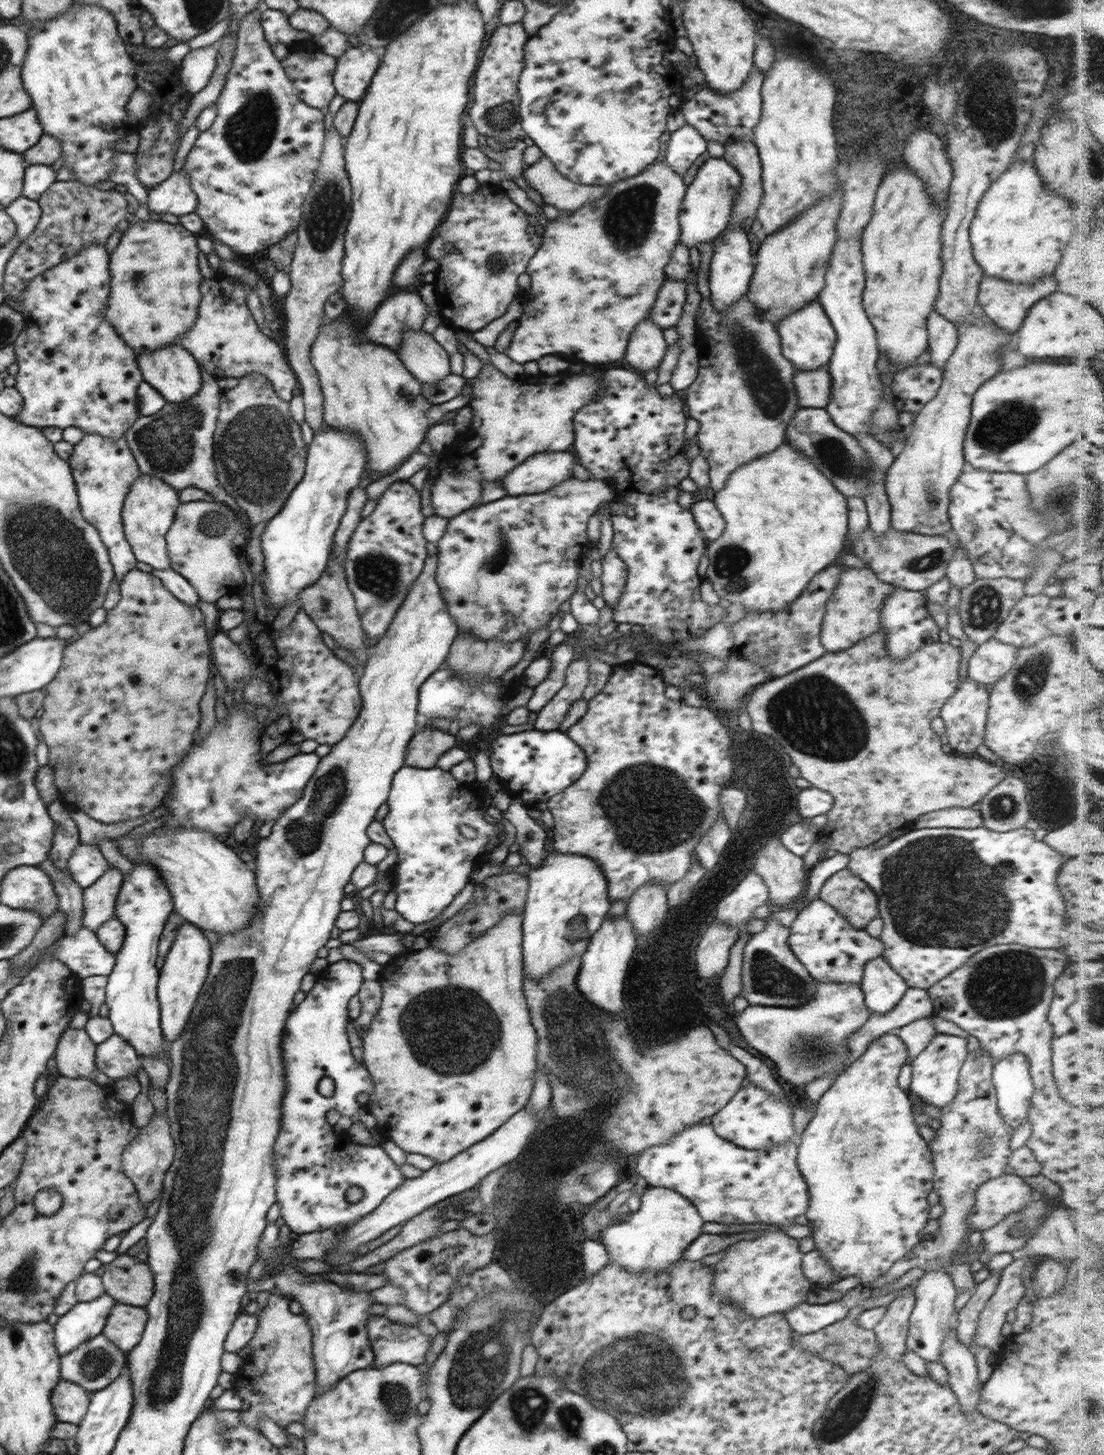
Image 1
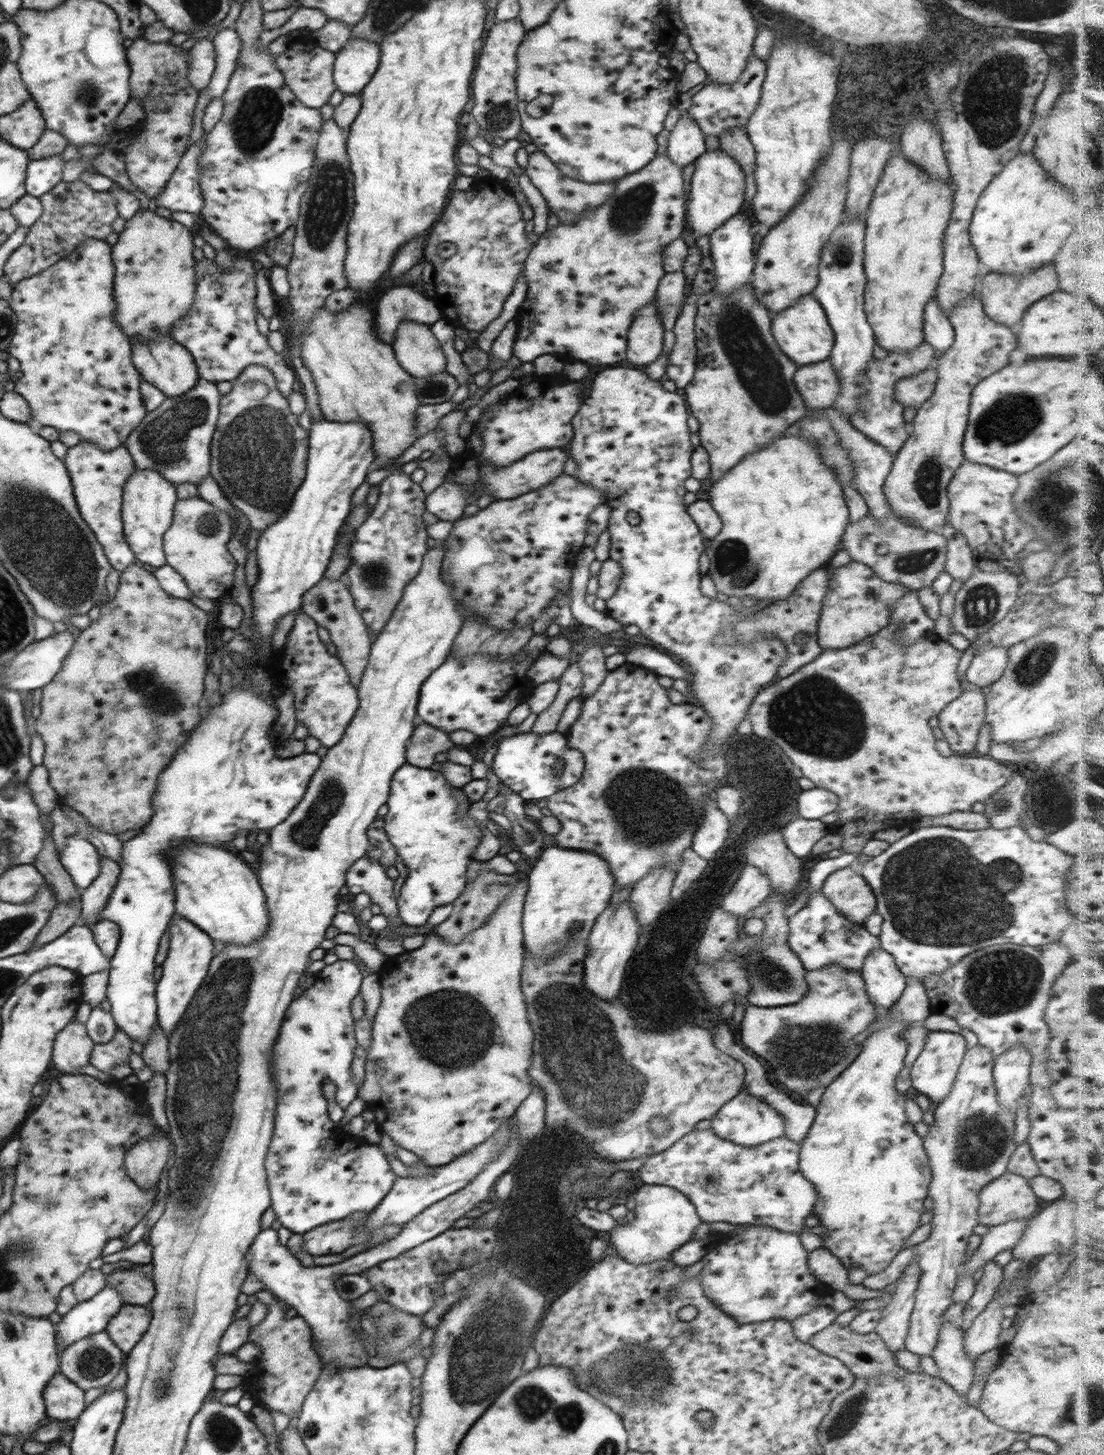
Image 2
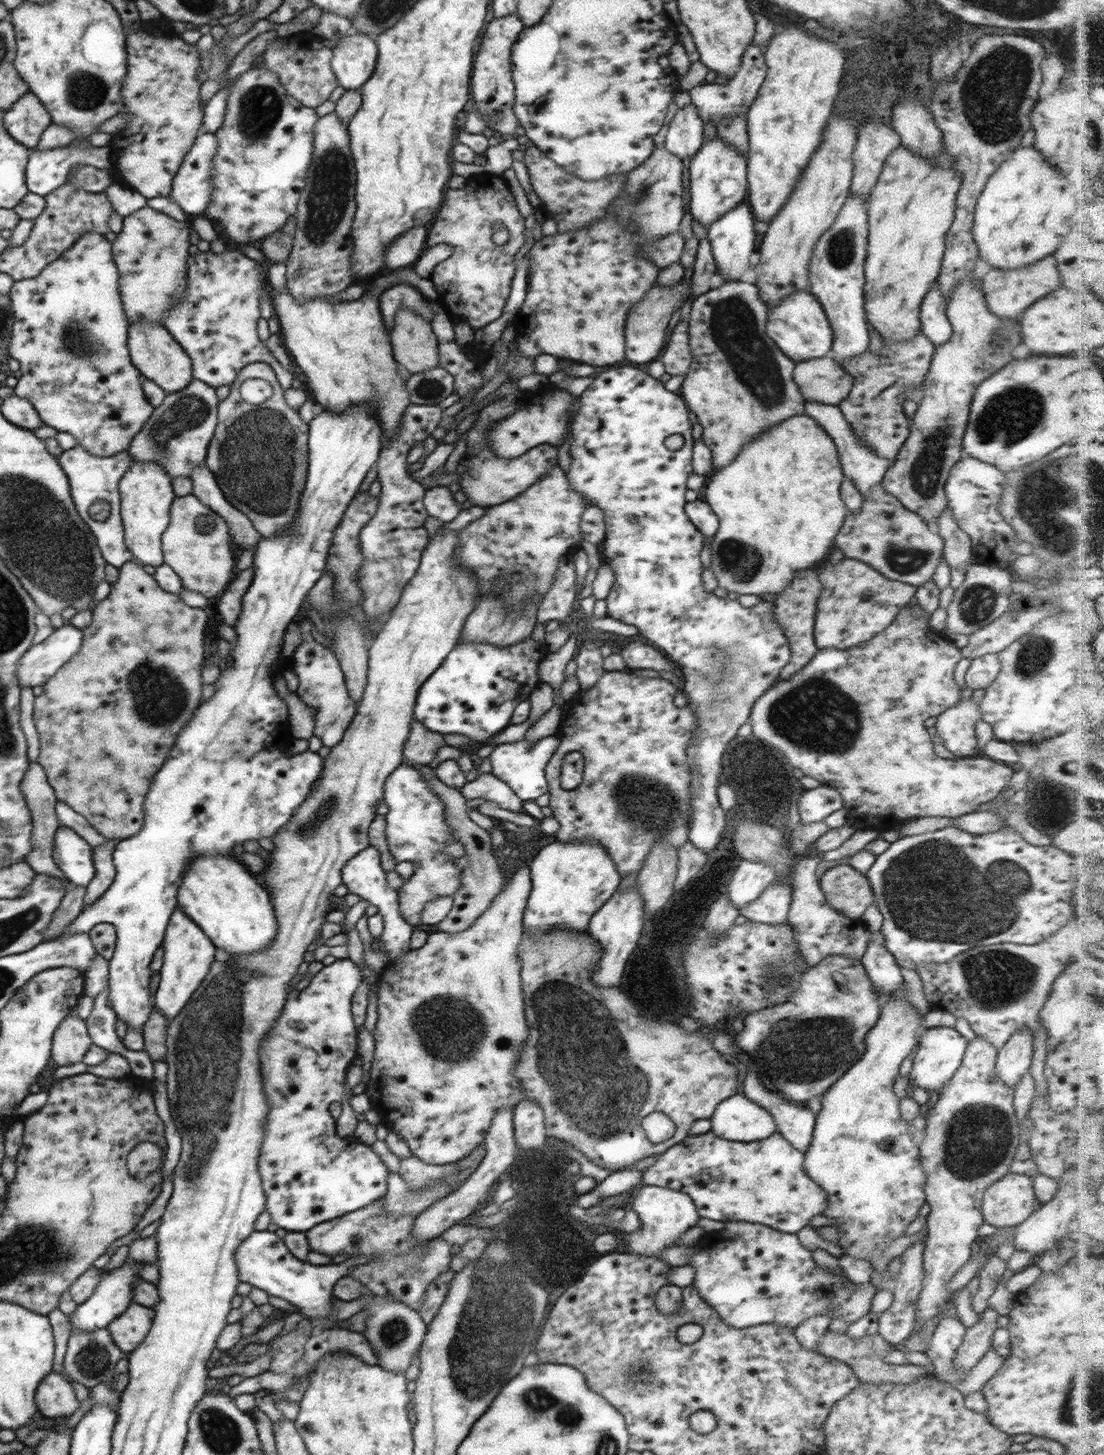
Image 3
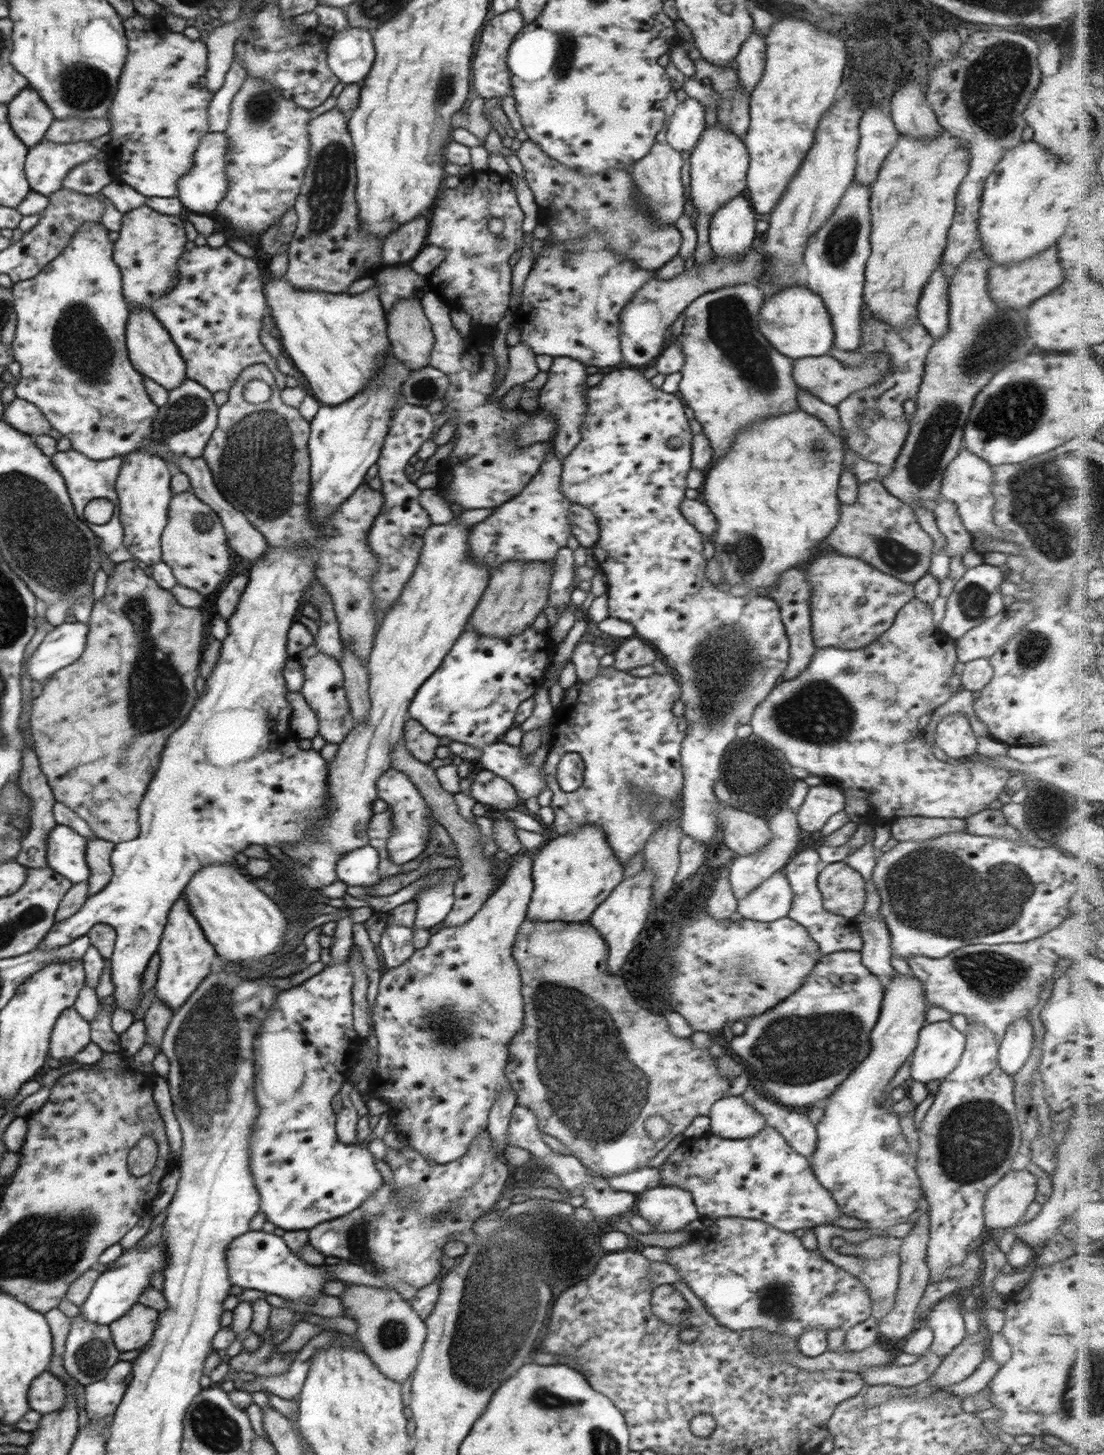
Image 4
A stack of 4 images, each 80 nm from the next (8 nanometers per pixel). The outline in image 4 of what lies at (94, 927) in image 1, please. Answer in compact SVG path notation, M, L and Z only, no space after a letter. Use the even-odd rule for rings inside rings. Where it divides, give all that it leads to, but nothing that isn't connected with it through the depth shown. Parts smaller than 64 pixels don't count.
M88 837L86 845L86 862L90 869L89 896L98 894L110 882L113 875L111 855L115 844L98 837Z

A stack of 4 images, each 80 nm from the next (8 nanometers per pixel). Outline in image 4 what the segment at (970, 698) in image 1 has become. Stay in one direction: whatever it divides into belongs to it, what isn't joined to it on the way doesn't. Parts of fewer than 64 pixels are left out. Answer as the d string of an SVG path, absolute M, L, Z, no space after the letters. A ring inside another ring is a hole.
M963 712L943 717L936 726L936 744L949 760L962 760L976 753L976 739L969 719Z

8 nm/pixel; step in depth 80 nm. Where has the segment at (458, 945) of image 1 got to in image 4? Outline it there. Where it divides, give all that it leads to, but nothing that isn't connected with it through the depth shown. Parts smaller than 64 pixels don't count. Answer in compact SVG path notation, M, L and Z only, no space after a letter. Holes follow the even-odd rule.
M404 740L394 744L391 759L391 767L407 774L407 777L416 785L418 792L421 792L423 799L429 804L433 812L433 818L444 826L451 838L456 842L457 859L462 863L463 871L459 873L459 879L454 883L455 901L453 907L442 924L446 927L460 926L468 922L474 916L474 913L482 908L482 905L497 888L494 886L494 875L492 875L492 870L494 870L492 864L494 862L492 862L492 858L486 858L482 851L486 844L490 844L491 837L480 835L474 825L466 821L466 818L458 813L458 805L456 805L454 795L452 792L442 788L435 773L436 768L431 764L420 762L417 758L414 758L412 753L406 748Z

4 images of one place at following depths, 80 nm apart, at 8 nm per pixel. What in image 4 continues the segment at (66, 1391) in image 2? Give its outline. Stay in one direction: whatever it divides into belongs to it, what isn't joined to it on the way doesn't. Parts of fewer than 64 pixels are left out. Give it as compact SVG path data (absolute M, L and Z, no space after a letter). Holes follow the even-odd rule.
M46 1370L31 1382L28 1394L29 1407L43 1414L53 1413L65 1405L64 1381Z

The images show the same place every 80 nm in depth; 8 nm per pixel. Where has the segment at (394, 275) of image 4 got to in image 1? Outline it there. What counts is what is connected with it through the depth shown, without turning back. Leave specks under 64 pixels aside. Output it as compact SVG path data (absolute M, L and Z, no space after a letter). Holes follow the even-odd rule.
M394 292L379 304L361 333L362 338L397 352L406 329L421 329L428 306L418 294Z

